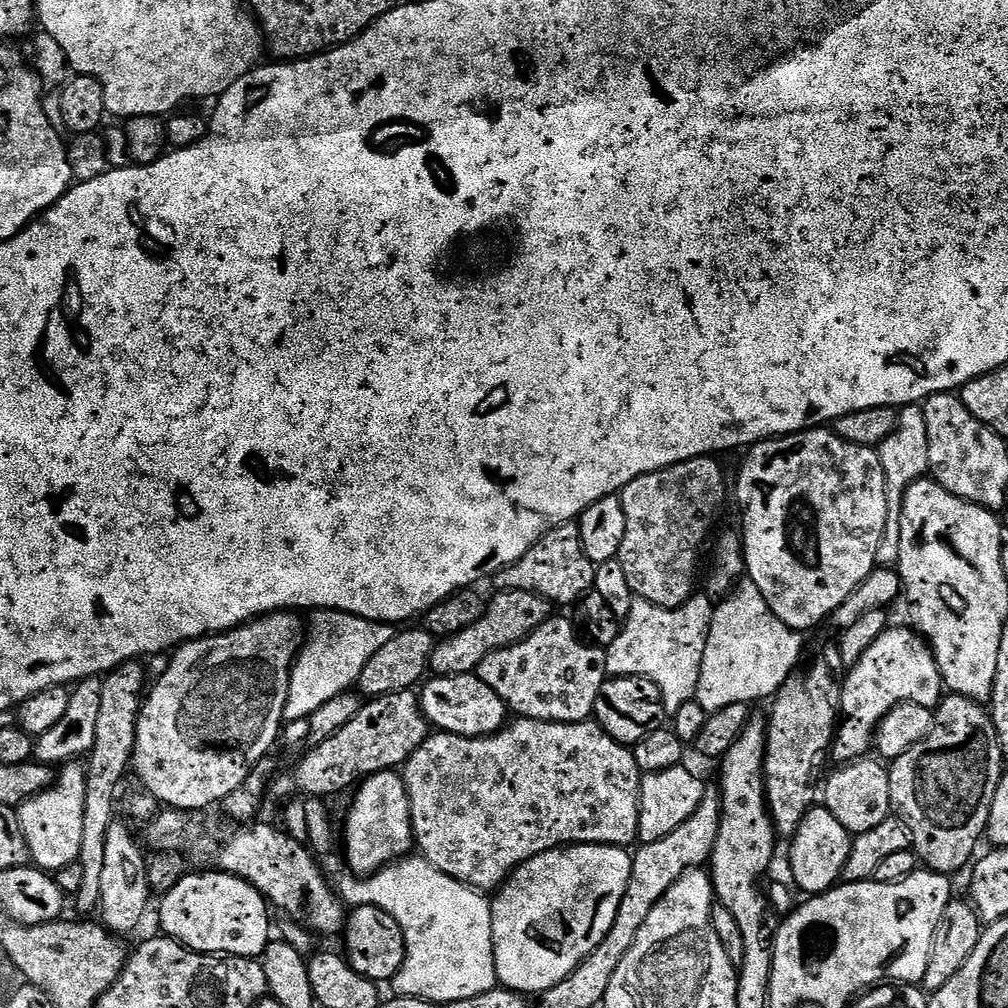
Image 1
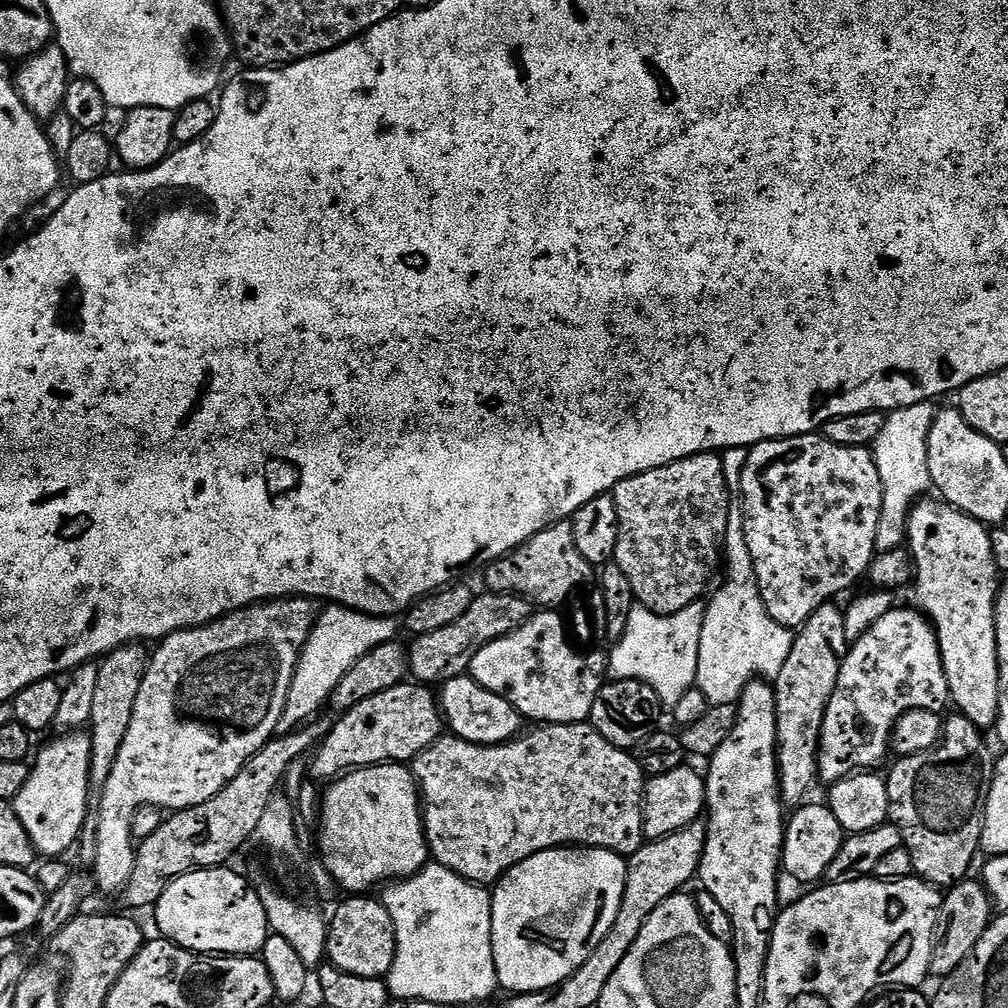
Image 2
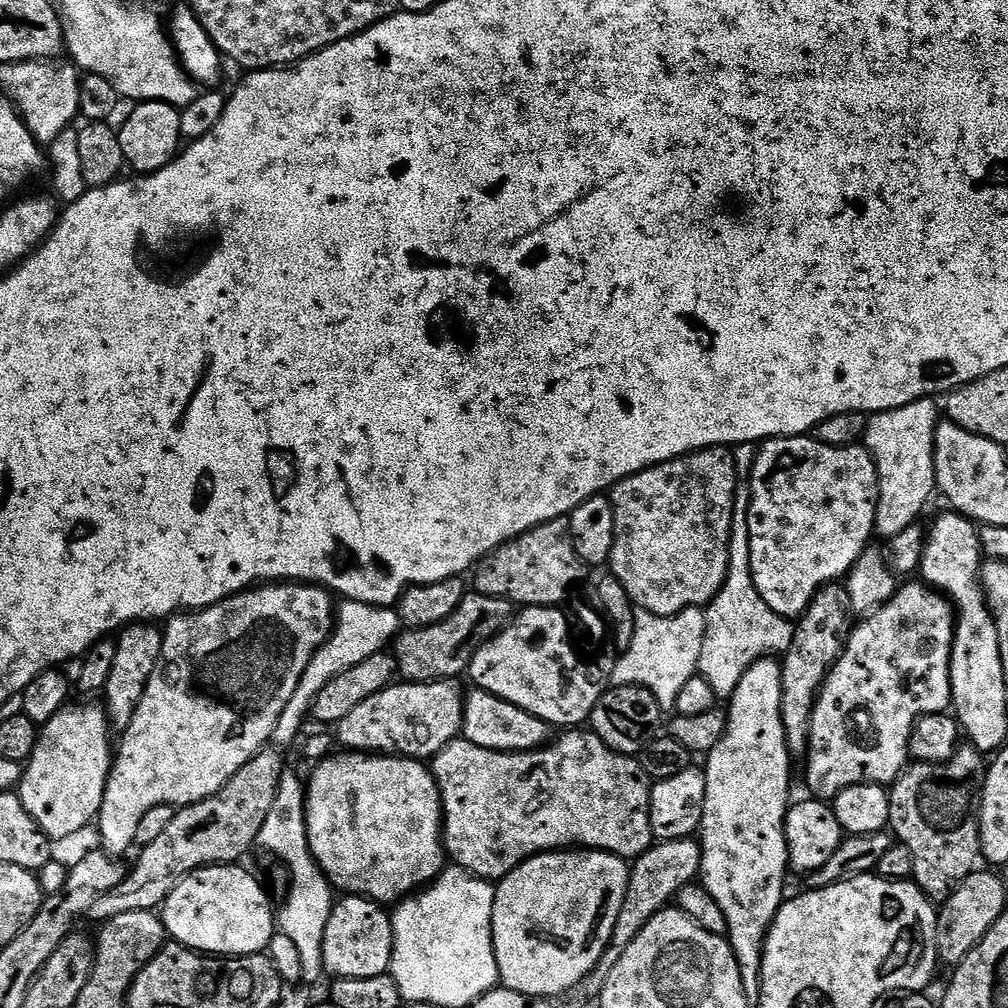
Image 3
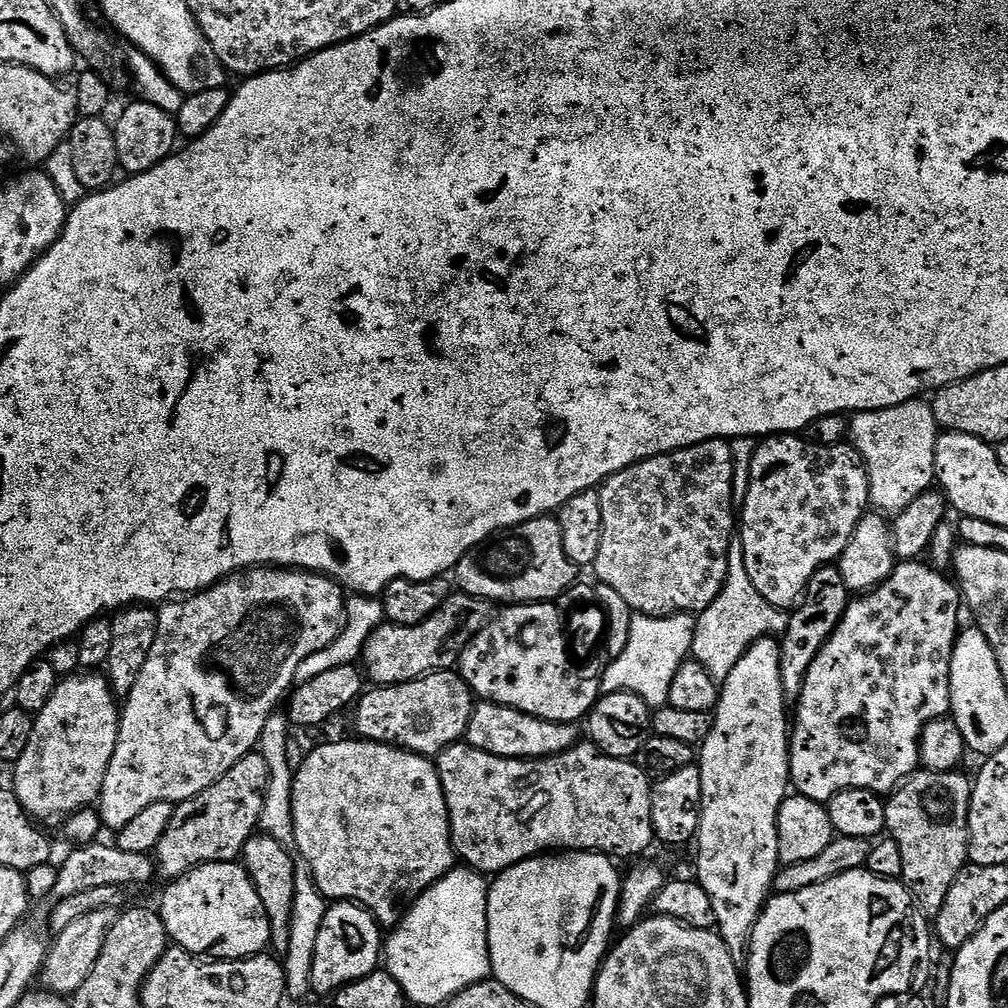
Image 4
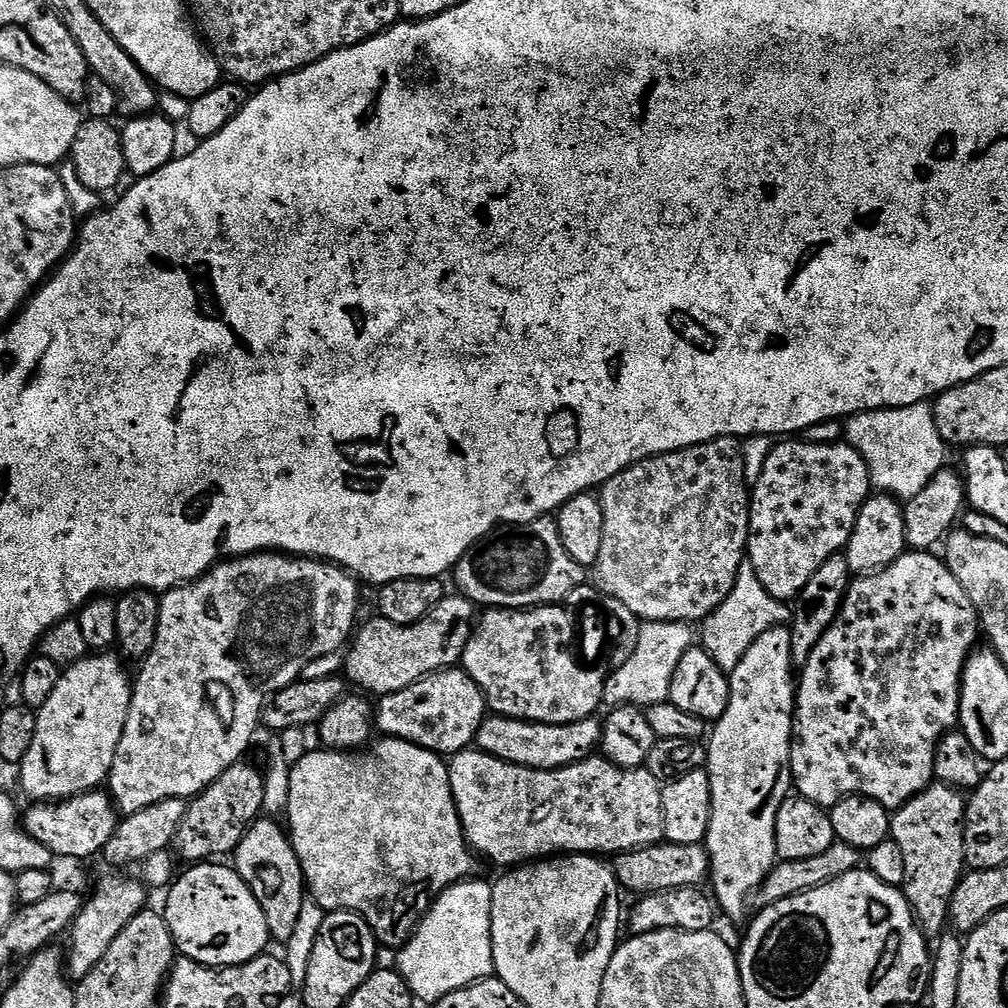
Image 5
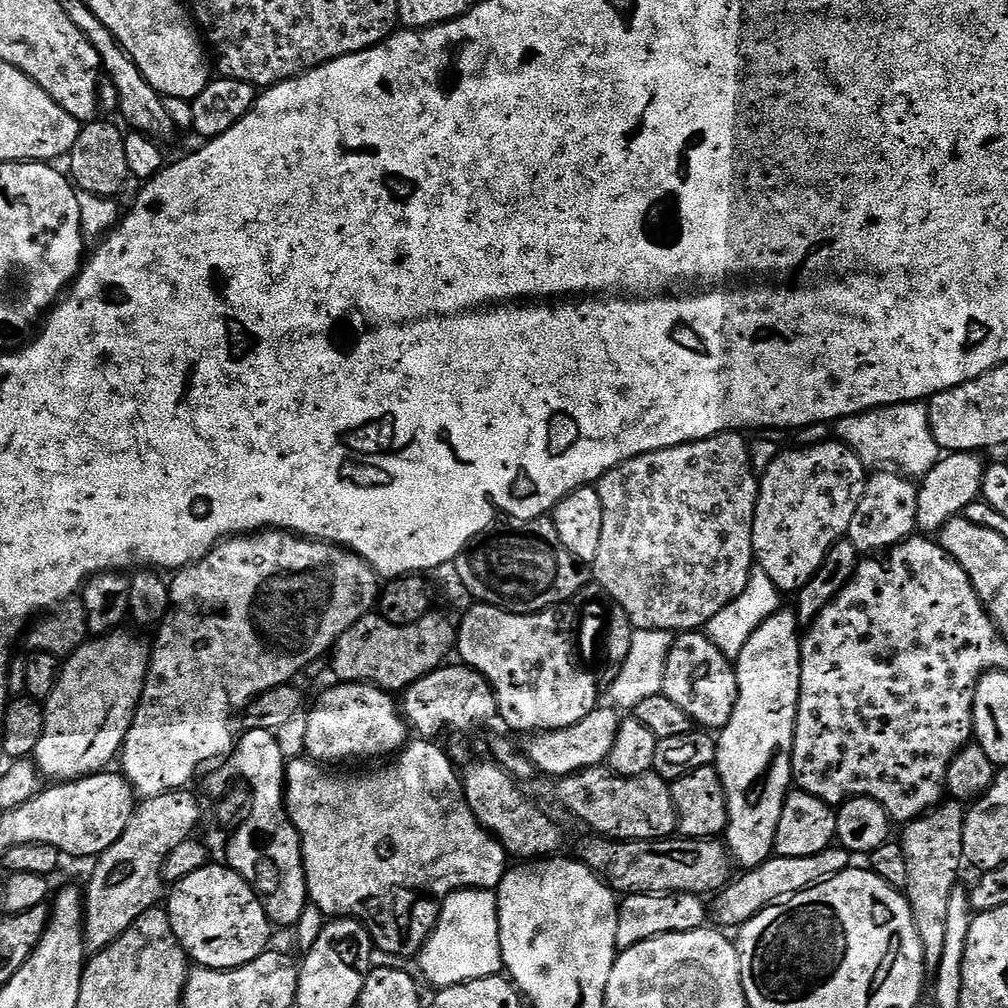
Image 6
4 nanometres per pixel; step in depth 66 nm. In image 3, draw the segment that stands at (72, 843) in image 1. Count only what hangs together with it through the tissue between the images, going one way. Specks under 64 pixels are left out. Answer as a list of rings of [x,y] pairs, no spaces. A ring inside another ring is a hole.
[[[74,704],[65,706],[39,729],[32,756],[26,762],[18,785],[18,795],[26,814],[53,842],[78,835],[91,820],[93,823],[99,817],[108,772],[114,759],[114,740],[108,737],[110,725],[107,711],[92,704]]]

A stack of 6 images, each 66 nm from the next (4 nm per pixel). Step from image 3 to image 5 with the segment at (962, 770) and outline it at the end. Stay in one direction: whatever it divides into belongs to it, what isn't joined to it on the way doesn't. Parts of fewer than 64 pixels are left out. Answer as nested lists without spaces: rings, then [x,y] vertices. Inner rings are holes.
[[[933,782],[910,802],[891,813],[890,839],[902,849],[906,878],[902,885],[912,915],[928,938],[945,935],[950,924],[952,895],[966,872],[964,858],[964,810],[966,796],[961,789]]]

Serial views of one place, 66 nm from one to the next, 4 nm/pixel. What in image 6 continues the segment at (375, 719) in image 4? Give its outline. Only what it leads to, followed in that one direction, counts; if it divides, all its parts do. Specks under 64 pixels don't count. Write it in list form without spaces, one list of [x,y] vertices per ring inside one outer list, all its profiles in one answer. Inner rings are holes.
[[[455,663],[435,668],[404,689],[402,715],[417,737],[440,738],[436,736],[443,734],[444,724],[448,728],[454,727],[456,720],[464,724],[484,724],[491,716],[497,715],[496,695],[490,682],[486,682],[486,678],[474,669],[465,668],[463,663]]]

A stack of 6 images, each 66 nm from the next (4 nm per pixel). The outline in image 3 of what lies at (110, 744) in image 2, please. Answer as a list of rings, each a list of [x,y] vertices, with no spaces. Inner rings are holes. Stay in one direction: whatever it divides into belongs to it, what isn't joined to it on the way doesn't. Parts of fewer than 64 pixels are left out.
[[[137,622],[129,624],[115,637],[114,664],[110,666],[108,680],[104,681],[103,707],[108,713],[108,722],[117,733],[123,734],[134,718],[134,710],[146,690],[146,682],[160,657],[164,633],[155,623]]]

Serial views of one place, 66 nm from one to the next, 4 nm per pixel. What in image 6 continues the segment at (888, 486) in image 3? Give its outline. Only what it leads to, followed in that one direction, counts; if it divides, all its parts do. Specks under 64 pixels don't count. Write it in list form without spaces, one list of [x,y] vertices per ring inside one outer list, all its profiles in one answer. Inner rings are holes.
[[[923,403],[888,404],[885,408],[871,408],[858,416],[844,416],[835,421],[834,436],[858,454],[869,469],[891,466],[909,478],[922,478],[940,461],[942,450],[934,442],[930,418]]]

